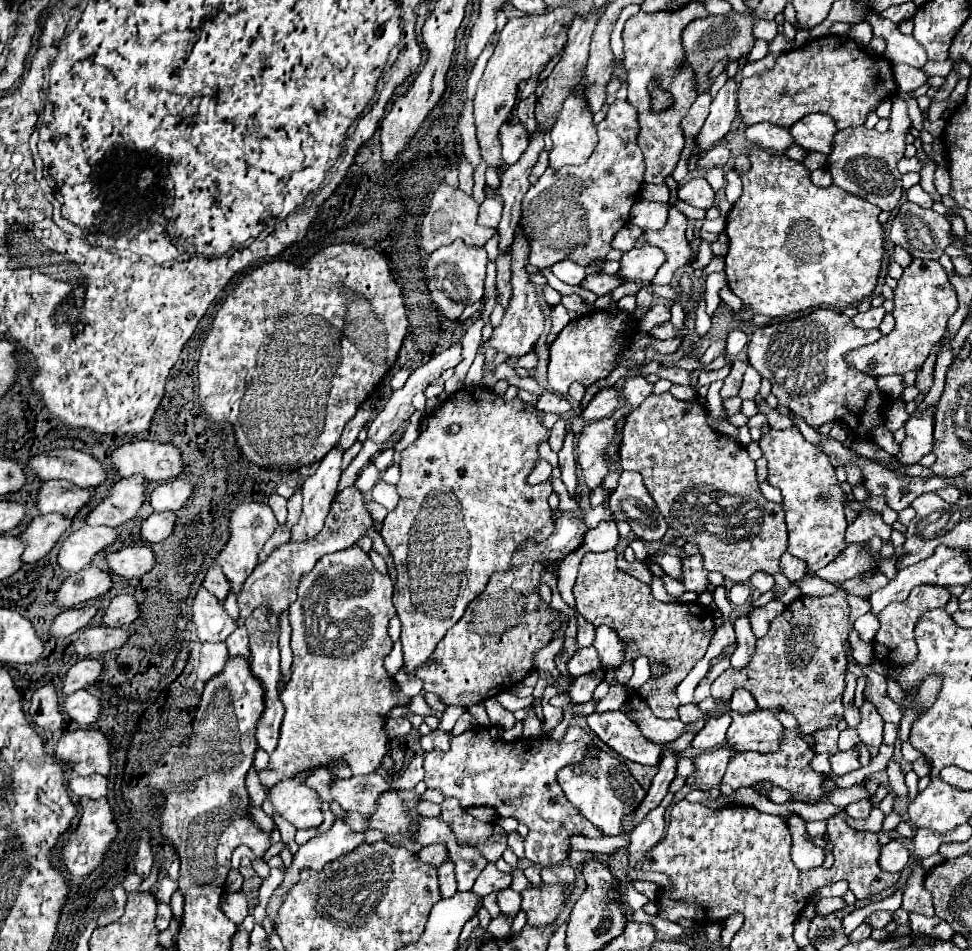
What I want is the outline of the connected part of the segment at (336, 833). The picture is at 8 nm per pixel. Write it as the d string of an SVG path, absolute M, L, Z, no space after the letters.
M336 820L334 826L326 834L314 836L304 846L300 846L300 850L296 852L292 864L285 869L281 888L273 893L266 908L266 912L270 915L274 931L276 931L275 926L279 907L290 887L294 886L294 882L298 882L300 870L306 868L306 866L320 870L332 858L338 858L338 856L354 850L360 844L364 844L364 834L354 832L344 820Z

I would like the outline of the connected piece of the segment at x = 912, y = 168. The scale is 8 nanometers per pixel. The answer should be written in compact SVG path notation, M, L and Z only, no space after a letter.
M914 156L914 158L902 158L900 162L898 162L898 170L900 170L900 174L906 174L906 172L920 172L922 170L922 164L920 164L920 160Z

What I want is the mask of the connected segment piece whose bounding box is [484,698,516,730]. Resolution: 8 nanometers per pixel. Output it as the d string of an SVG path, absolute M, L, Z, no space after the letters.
M490 698L490 700L486 700L484 704L486 704L486 712L488 712L488 716L490 716L490 722L492 722L494 726L504 728L504 730L508 730L508 728L514 726L514 722L516 722L514 714L512 714L510 710L506 710L498 700Z

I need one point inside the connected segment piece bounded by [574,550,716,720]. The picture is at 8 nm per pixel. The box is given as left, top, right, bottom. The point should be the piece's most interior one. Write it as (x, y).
(677, 635)

